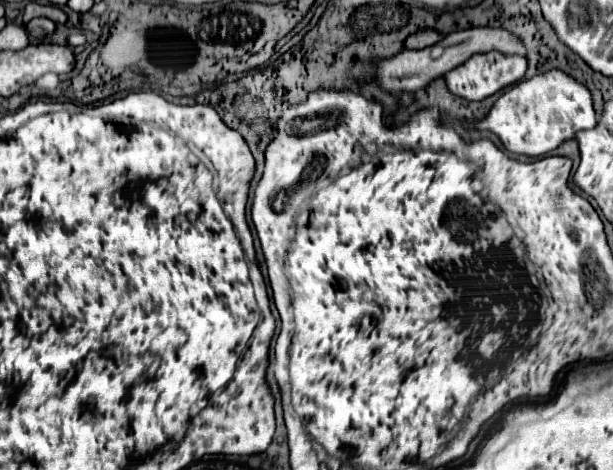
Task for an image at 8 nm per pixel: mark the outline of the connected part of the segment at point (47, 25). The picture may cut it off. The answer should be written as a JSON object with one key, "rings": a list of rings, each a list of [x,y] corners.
{"rings":[[[40,17],[40,19],[32,19],[32,21],[26,25],[26,29],[28,29],[28,33],[30,33],[32,37],[44,39],[44,37],[48,37],[48,35],[54,33],[56,25],[54,25],[54,21]]]}

